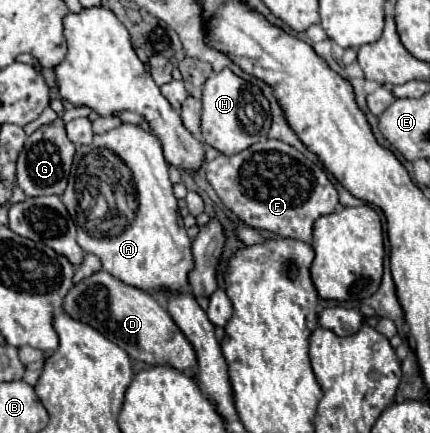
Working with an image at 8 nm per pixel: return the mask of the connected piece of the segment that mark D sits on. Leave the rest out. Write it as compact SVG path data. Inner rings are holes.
M105 270L93 274L85 282L75 284L75 288L71 288L65 296L63 308L69 316L93 326L105 338L119 344L135 360L141 360L145 364L169 362L177 370L189 370L197 366L197 354L191 342L177 328L169 312L163 308L161 300L145 290L127 286Z

